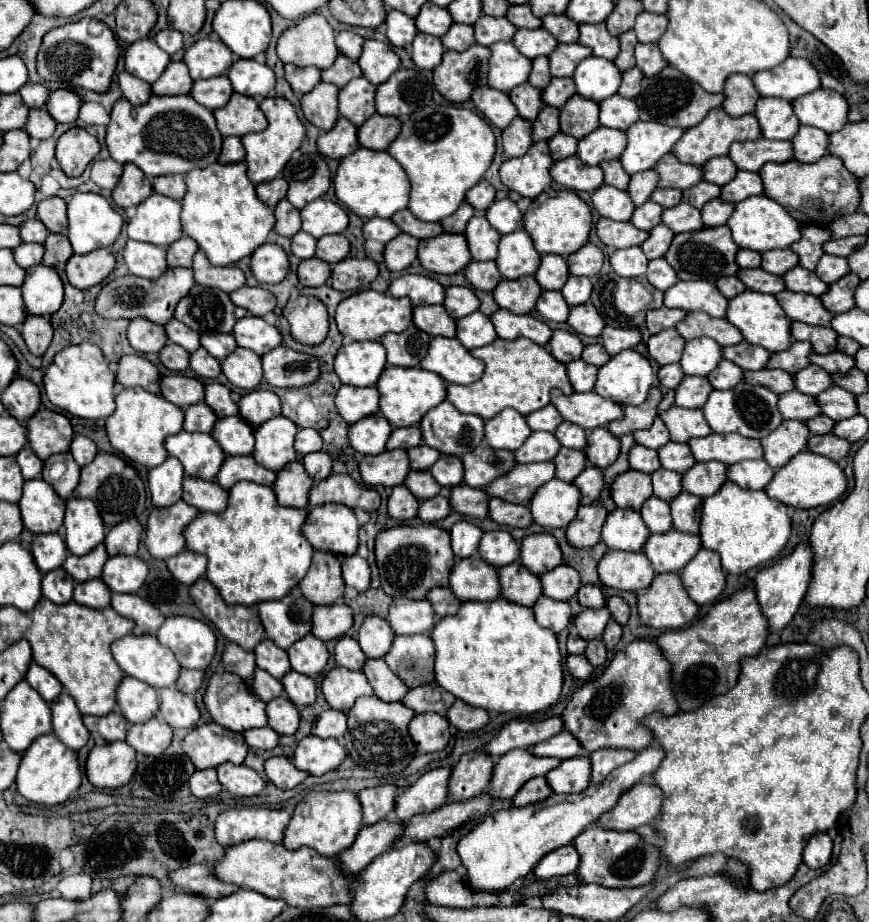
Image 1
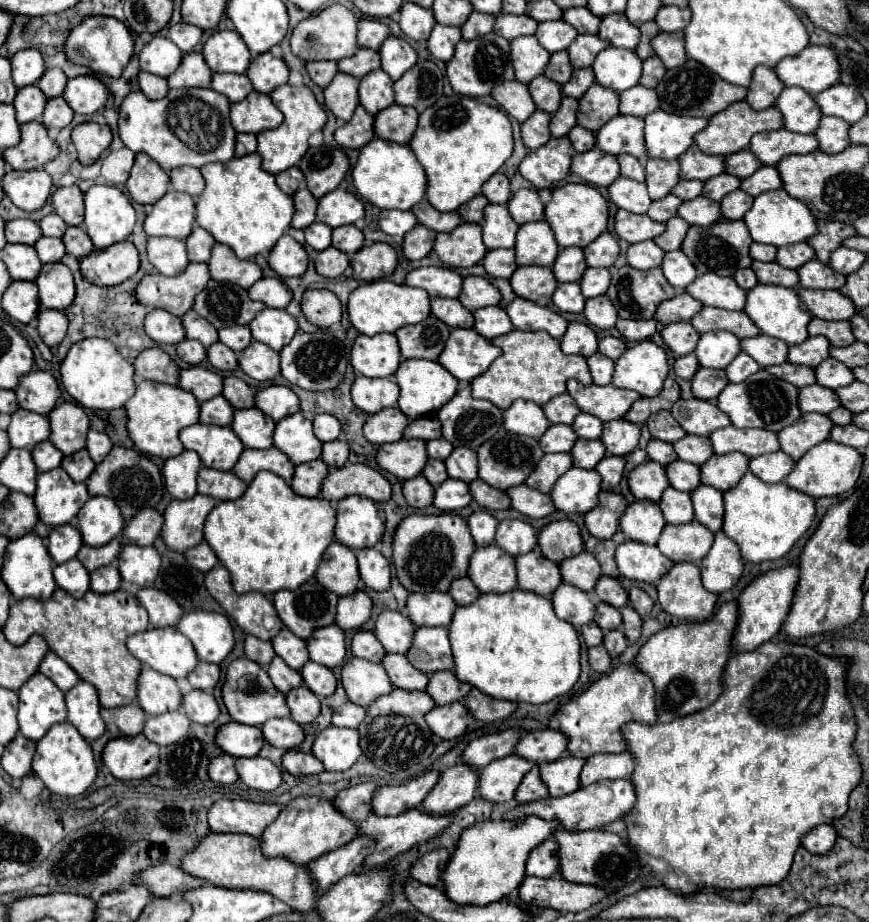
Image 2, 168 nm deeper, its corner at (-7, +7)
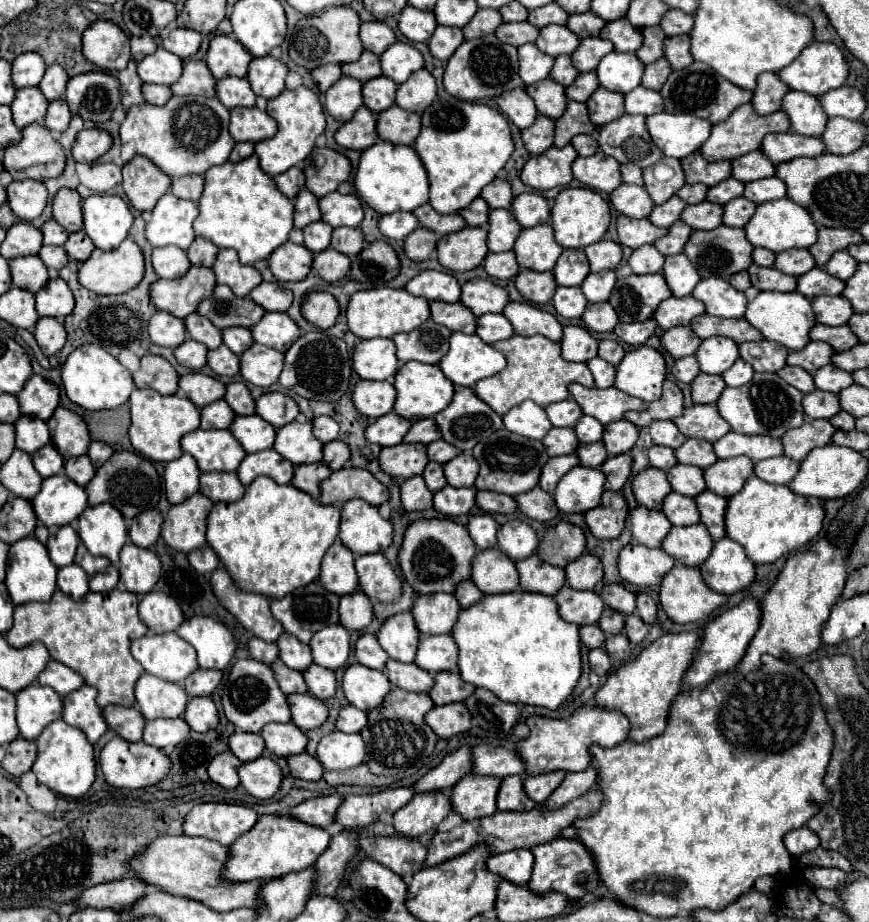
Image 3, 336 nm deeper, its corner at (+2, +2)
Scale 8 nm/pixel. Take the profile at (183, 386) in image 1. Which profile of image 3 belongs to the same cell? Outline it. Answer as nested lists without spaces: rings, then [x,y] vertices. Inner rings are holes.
[[[186,373],[178,381],[180,393],[188,397],[196,407],[204,407],[212,401],[218,401],[224,397],[224,383],[220,383],[214,377],[208,377],[204,373]]]

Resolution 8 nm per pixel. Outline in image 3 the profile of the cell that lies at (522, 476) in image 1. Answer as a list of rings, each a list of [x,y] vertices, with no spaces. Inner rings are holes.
[[[572,453],[572,455],[562,455],[562,457],[552,457],[552,459],[548,459],[548,463],[544,465],[544,469],[542,469],[542,473],[540,473],[538,485],[540,485],[546,493],[552,493],[554,487],[556,487],[556,483],[560,481],[560,477],[566,475],[566,473],[568,473],[572,467],[576,467],[576,465],[578,465],[578,459],[576,459],[574,453]]]

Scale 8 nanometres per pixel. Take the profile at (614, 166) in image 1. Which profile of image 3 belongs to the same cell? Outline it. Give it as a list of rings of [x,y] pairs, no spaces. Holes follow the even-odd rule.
[[[624,163],[624,165],[620,165],[620,173],[622,173],[622,181],[624,181],[624,183],[642,185],[642,169],[636,167],[634,163]]]

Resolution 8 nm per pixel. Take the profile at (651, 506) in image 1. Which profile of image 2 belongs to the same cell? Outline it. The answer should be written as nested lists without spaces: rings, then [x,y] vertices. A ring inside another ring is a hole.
[[[667,488],[661,498],[661,510],[667,524],[685,524],[695,518],[693,502],[689,492],[679,492],[675,488]]]

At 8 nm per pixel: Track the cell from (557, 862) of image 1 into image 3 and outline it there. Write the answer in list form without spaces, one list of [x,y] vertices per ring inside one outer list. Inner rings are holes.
[[[516,849],[516,851],[492,855],[488,859],[488,869],[512,883],[526,885],[528,877],[532,875],[532,863],[534,863],[534,855],[530,849]]]

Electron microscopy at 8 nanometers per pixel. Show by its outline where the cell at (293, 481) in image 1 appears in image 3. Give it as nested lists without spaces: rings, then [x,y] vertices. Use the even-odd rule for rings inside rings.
[[[310,463],[310,465],[298,465],[294,471],[294,479],[292,485],[304,493],[308,493],[310,497],[318,499],[320,495],[320,481],[324,481],[332,471],[324,465],[324,463]]]

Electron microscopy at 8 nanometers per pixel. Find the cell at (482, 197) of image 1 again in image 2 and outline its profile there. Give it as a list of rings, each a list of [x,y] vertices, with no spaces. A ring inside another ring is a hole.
[[[501,172],[493,174],[493,176],[485,182],[485,186],[483,186],[481,192],[489,198],[491,204],[507,204],[509,198],[511,198],[509,180],[507,180],[507,176],[503,176]]]

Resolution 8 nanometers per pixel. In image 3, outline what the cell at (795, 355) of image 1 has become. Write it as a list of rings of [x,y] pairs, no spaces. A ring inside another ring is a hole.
[[[810,341],[804,349],[800,351],[790,351],[786,363],[788,365],[798,365],[806,369],[808,373],[824,367],[830,363],[830,357],[834,355],[834,349],[828,343],[822,341]]]

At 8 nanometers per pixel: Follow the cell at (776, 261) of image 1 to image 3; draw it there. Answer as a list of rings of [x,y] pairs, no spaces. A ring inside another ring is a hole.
[[[788,249],[788,251],[782,251],[776,255],[776,263],[774,267],[786,275],[792,275],[792,277],[798,277],[798,275],[804,275],[806,271],[810,271],[814,267],[814,259],[810,255],[808,249]]]

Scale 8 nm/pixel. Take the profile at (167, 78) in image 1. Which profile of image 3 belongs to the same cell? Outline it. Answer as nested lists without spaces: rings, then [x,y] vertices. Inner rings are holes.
[[[188,59],[184,63],[182,77],[170,85],[172,95],[204,95],[204,97],[214,97],[216,79],[212,79],[208,67],[204,61],[194,61]]]

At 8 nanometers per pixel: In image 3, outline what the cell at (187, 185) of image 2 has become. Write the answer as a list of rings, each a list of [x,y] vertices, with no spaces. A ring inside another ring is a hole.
[[[188,175],[188,177],[178,177],[178,179],[172,179],[172,187],[170,191],[180,197],[180,199],[190,199],[190,201],[198,201],[200,195],[202,195],[202,189],[204,189],[204,179],[200,175]]]

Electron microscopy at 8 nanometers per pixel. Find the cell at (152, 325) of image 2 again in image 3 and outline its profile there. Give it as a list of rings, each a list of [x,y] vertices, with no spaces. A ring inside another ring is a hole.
[[[156,311],[148,321],[148,335],[152,343],[174,349],[186,341],[184,321],[170,313]]]

